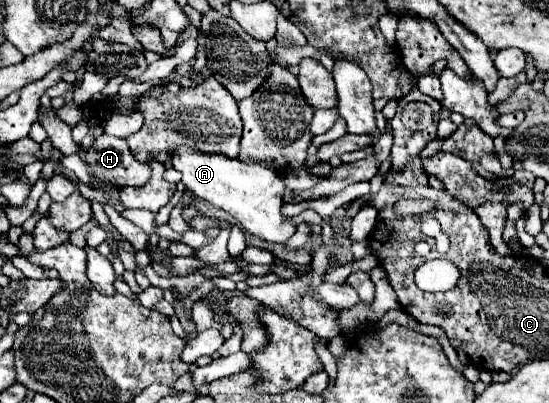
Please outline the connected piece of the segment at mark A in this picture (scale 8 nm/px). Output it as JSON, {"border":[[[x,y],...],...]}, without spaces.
{"border":[[[180,146],[172,154],[172,166],[182,174],[184,186],[198,198],[222,208],[248,232],[268,242],[284,244],[294,232],[296,226],[286,222],[286,216],[280,214],[284,184],[278,174],[270,168],[258,164],[244,164],[240,160],[230,160],[222,154],[206,154],[188,146]]]}

